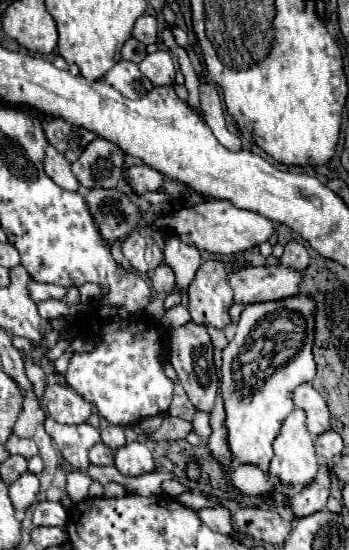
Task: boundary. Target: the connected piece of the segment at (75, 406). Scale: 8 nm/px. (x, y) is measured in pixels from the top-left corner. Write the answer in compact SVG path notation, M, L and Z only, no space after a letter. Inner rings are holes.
M58 383L46 387L42 403L46 405L48 415L52 419L56 419L58 423L66 423L66 425L84 423L92 413L92 405L88 401L76 395L76 391L72 391L70 387L58 385Z

